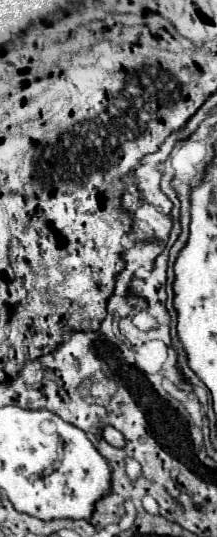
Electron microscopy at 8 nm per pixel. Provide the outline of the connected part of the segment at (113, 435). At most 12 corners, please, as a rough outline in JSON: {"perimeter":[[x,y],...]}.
{"perimeter":[[111,426],[103,428],[103,438],[115,448],[125,448],[125,438]]}

